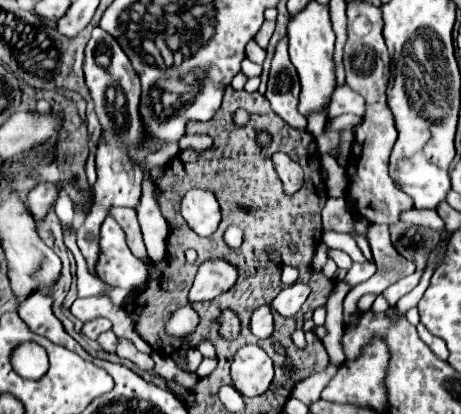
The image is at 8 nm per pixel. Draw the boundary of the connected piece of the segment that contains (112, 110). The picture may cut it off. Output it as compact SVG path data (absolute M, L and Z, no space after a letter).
M101 28L93 30L93 36L85 48L85 82L91 90L91 98L95 100L95 112L101 120L101 126L105 130L105 140L99 142L97 148L97 182L93 188L93 208L81 228L77 230L77 246L87 260L87 268L91 274L95 274L95 262L99 254L99 226L107 218L109 210L113 206L129 206L137 208L141 198L141 178L143 168L131 166L127 162L125 152L131 144L137 144L143 140L143 122L139 116L139 96L141 96L141 84L139 76L133 70L129 58L117 44L117 40L107 34Z

